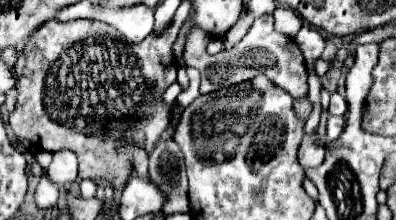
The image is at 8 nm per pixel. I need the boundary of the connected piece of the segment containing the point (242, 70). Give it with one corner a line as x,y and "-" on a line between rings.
261,16
255,20
255,24
249,28
247,36
235,44
229,50
221,50
215,56
209,56
205,52
205,46
209,43
211,37
203,30
193,28
191,34
187,36
185,42
185,64
193,66
201,72
201,94
215,92
219,88
227,88
231,84
239,84
243,80
251,80
257,74
269,76
279,88
287,90
293,98
305,96
307,94
307,70
301,52
297,50
295,40
275,32
273,28
273,16

